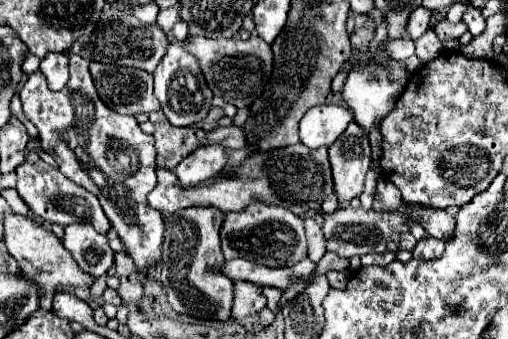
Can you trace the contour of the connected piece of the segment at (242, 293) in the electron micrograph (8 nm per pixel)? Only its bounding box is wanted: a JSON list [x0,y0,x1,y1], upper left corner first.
[233,281,267,321]

